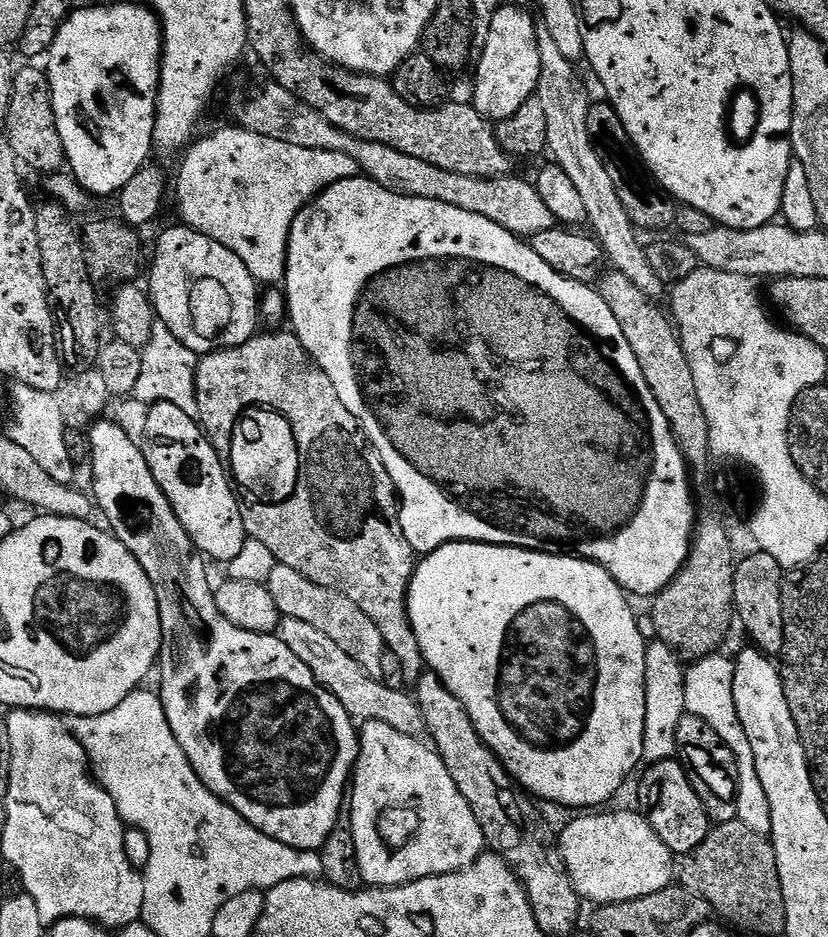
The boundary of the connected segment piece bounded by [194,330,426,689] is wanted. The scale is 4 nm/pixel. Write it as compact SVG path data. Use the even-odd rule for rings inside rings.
M291 330L263 332L251 336L245 344L237 348L222 348L219 352L205 355L197 363L194 369L194 388L196 384L196 404L200 407L198 420L202 425L202 431L214 446L216 453L222 458L226 457L231 479L239 487L240 484L244 487L242 490L239 489L238 496L242 501L240 513L244 519L245 533L251 539L268 546L270 553L279 563L290 566L290 570L298 570L298 574L302 574L318 586L342 592L346 598L350 598L350 602L359 606L374 621L384 636L387 650L382 656L383 682L392 688L403 689L404 676L409 682L415 682L426 670L426 665L422 650L418 646L418 638L412 632L412 623L408 617L408 583L412 580L413 572L416 571L418 556L412 551L410 542L404 536L400 525L400 509L394 499L392 479L377 451L377 445L372 440L368 441L369 433L361 428L354 413L346 408L342 398L338 396L338 390L334 390L334 382L315 364L312 357L301 346L295 332Z

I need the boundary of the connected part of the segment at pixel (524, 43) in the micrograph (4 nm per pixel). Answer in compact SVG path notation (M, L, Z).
M509 2L493 14L489 37L482 45L482 51L480 65L476 68L476 93L470 100L487 120L499 122L513 116L522 102L537 95L542 74L537 21L535 24L530 13Z

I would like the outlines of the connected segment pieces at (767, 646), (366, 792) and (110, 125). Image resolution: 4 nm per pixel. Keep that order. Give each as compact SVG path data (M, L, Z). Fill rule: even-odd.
M759 550L753 556L741 559L734 574L734 612L744 623L753 645L769 658L776 658L784 651L784 615L782 614L782 586L786 570L770 554Z
M363 721L358 735L360 754L350 780L350 829L355 868L361 881L373 888L397 888L399 884L445 876L470 867L485 851L486 841L476 812L470 810L466 798L462 798L435 747L424 745L423 739L399 733L382 721Z
M108 4L105 8L79 8L77 7L68 13L68 19L58 30L58 34L46 56L46 61L48 60L46 83L50 93L50 107L56 116L58 134L62 138L66 164L71 175L75 176L89 193L95 194L97 192L100 196L115 197L130 182L130 178L134 178L134 174L138 174L141 168L149 163L148 155L154 152L156 109L160 90L162 53L164 51L164 29L159 15L151 7L145 6L143 8L140 4Z

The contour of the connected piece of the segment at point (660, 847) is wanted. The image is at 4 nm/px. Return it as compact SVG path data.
M600 810L595 814L580 814L577 820L572 820L560 832L560 844L564 847L564 860L562 856L562 864L565 869L570 870L572 885L576 888L576 894L581 901L592 903L592 906L603 906L606 904L617 904L618 902L626 902L627 900L637 900L638 898L646 898L650 894L658 894L662 889L669 887L673 883L672 880L672 860L674 853L667 848L662 842L662 838L658 838L658 834L652 828L647 815L636 812L604 812L608 810Z

